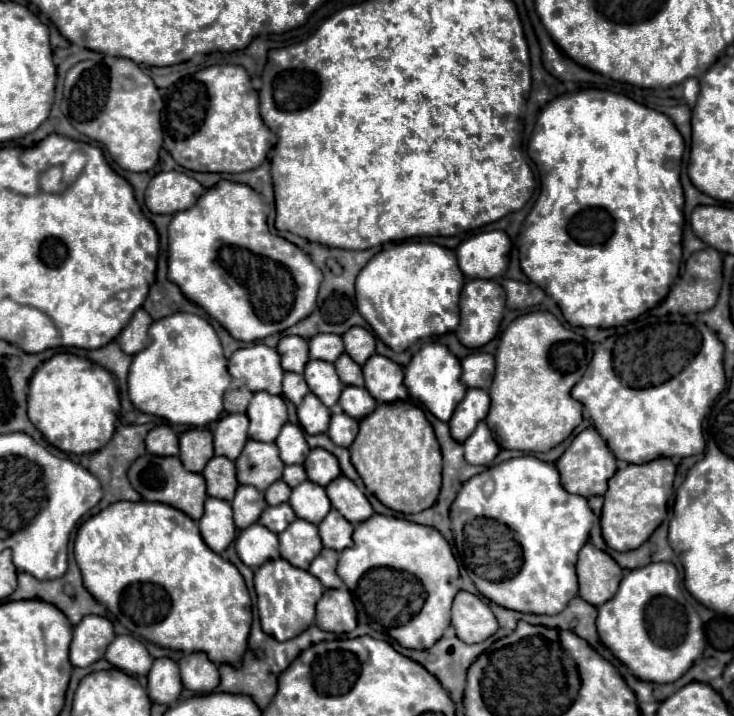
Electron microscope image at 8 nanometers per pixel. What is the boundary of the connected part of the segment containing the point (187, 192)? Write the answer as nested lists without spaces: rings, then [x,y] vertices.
[[[161,172],[153,176],[145,192],[145,204],[153,214],[175,214],[197,202],[205,188],[183,172]]]

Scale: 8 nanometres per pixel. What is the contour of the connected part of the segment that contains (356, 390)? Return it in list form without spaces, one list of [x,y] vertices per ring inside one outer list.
[[[345,386],[345,390],[339,396],[339,406],[343,412],[355,420],[361,420],[369,416],[375,410],[375,400],[373,396],[359,386]]]

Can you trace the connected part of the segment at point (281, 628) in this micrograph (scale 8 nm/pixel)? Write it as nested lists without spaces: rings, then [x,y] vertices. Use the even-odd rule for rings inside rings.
[[[283,558],[269,560],[265,566],[259,566],[255,572],[255,592],[257,608],[261,618],[261,628],[265,634],[277,638],[279,642],[299,636],[315,620],[315,604],[323,596],[323,586],[307,570],[295,568]]]

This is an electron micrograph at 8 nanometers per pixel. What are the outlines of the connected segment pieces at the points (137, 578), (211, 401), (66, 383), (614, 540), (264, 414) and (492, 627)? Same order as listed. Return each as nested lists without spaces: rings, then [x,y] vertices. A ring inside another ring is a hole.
[[[141,500],[141,502],[115,502],[79,526],[77,536],[75,536],[75,560],[77,560],[77,566],[79,566],[81,576],[83,576],[83,586],[89,590],[89,594],[97,602],[101,602],[135,636],[149,640],[161,648],[171,648],[171,650],[179,650],[179,652],[205,652],[207,658],[215,664],[241,666],[241,658],[247,650],[247,638],[249,638],[249,628],[251,628],[251,598],[249,598],[245,580],[231,562],[223,560],[219,554],[209,550],[209,546],[205,546],[205,542],[199,534],[197,522],[193,522],[187,514],[181,514],[177,508],[165,506],[159,502],[145,502],[145,500]]]
[[[175,312],[151,324],[149,346],[133,356],[129,368],[129,400],[145,412],[171,424],[209,426],[223,414],[223,392],[231,384],[227,360],[213,326],[187,312]]]
[[[55,354],[35,370],[29,384],[29,420],[49,444],[67,454],[101,450],[113,436],[119,394],[113,376],[99,364],[75,354]]]
[[[657,458],[653,462],[635,466],[629,464],[623,470],[617,470],[615,476],[609,480],[609,490],[603,496],[603,514],[601,514],[601,528],[603,538],[609,548],[617,552],[627,552],[639,548],[653,530],[663,522],[669,508],[675,503],[675,490],[669,488],[665,492],[665,476],[669,470],[675,470],[675,464],[669,458]]]
[[[255,392],[247,408],[249,438],[259,442],[275,442],[281,426],[287,422],[287,408],[281,396]]]
[[[459,592],[451,608],[451,626],[457,628],[459,640],[477,644],[497,632],[497,618],[481,598],[471,592]]]

